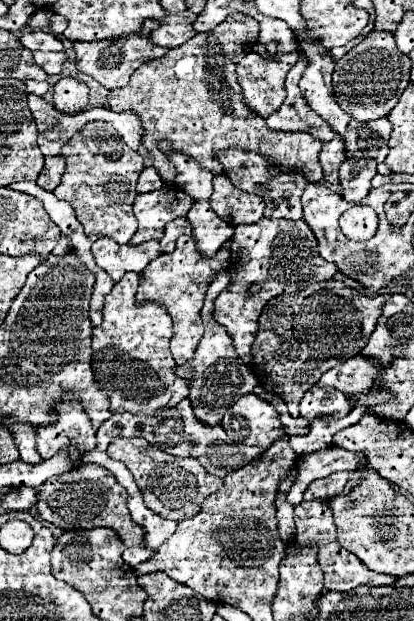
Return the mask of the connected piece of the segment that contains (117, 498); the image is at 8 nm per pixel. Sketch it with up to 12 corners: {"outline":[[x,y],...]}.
{"outline":[[83,464],[39,486],[39,516],[63,530],[113,528],[143,546],[127,490]]}

